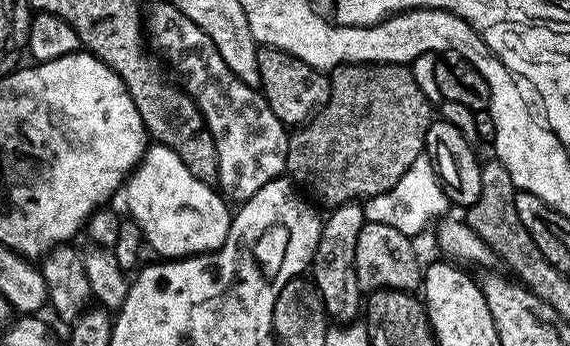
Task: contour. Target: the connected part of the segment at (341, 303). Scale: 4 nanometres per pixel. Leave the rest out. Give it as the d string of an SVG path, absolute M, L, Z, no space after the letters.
M353 201L332 209L328 216L320 229L316 252L310 264L310 278L320 291L329 320L347 325L362 311L362 292L354 269L354 249L358 245L358 233L362 233L366 222L364 208Z

